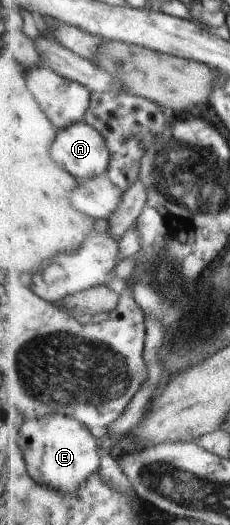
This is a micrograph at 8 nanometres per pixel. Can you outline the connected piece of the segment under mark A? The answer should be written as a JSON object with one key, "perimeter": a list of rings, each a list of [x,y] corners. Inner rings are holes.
{"perimeter":[[[84,121],[59,129],[51,154],[64,170],[82,181],[108,174],[112,165],[105,138]]]}

